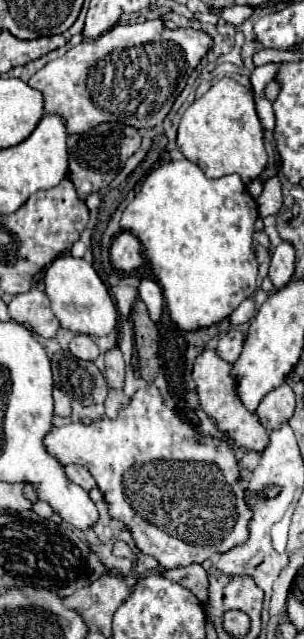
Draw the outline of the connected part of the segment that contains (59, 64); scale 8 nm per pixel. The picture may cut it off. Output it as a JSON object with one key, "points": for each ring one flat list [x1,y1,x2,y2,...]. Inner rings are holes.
{"points":[[160,18,144,20,140,24,116,24,102,36,84,40,70,48,62,58,48,62,28,80,28,84,44,94,46,114,60,116,68,134,82,134,102,122,122,122,132,128,154,128,164,122,176,96,184,90,186,80,212,46,214,40,208,32,194,28,170,30]]}

